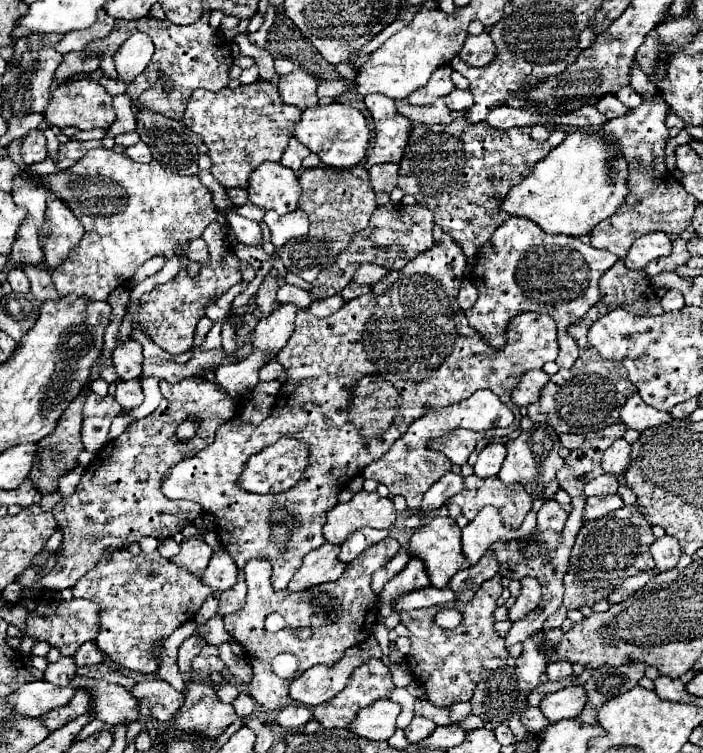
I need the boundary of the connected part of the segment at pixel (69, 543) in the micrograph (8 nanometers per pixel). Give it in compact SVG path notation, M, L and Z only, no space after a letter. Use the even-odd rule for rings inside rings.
M184 379L176 385L160 381L160 391L164 397L156 411L130 425L118 439L98 451L74 493L54 505L52 513L58 517L58 527L64 529L64 537L56 553L54 569L42 577L44 589L62 591L74 587L86 571L100 561L100 555L126 549L148 535L168 539L202 513L192 501L166 499L160 491L160 483L164 473L180 459L192 457L212 443L216 429L236 415L234 401L220 393L216 383L204 379ZM184 419L200 423L196 435L188 441L176 437L176 429Z

